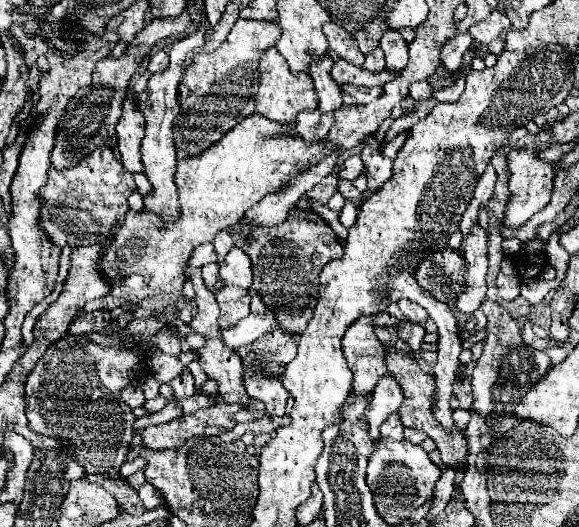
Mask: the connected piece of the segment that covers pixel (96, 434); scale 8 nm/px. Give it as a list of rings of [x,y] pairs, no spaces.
[[[66,335],[60,341],[54,341],[26,379],[28,427],[42,435],[68,439],[68,443],[84,451],[84,455],[88,455],[88,451],[92,451],[96,445],[96,473],[120,477],[120,465],[126,461],[126,455],[130,451],[130,443],[134,437],[132,427],[136,421],[132,409],[122,401],[120,391],[136,381],[136,373],[146,371],[144,353],[144,347],[134,347],[130,351],[118,347],[100,347],[86,335]]]

